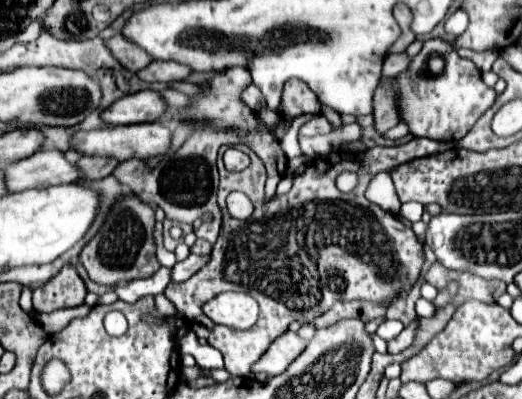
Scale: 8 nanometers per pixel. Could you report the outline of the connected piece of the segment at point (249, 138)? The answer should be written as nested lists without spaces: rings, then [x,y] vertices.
[[[243,132],[241,142],[245,142],[263,162],[267,168],[267,196],[275,196],[275,188],[279,184],[279,178],[285,176],[287,168],[287,156],[283,154],[277,138],[269,132],[255,134],[255,132]]]

